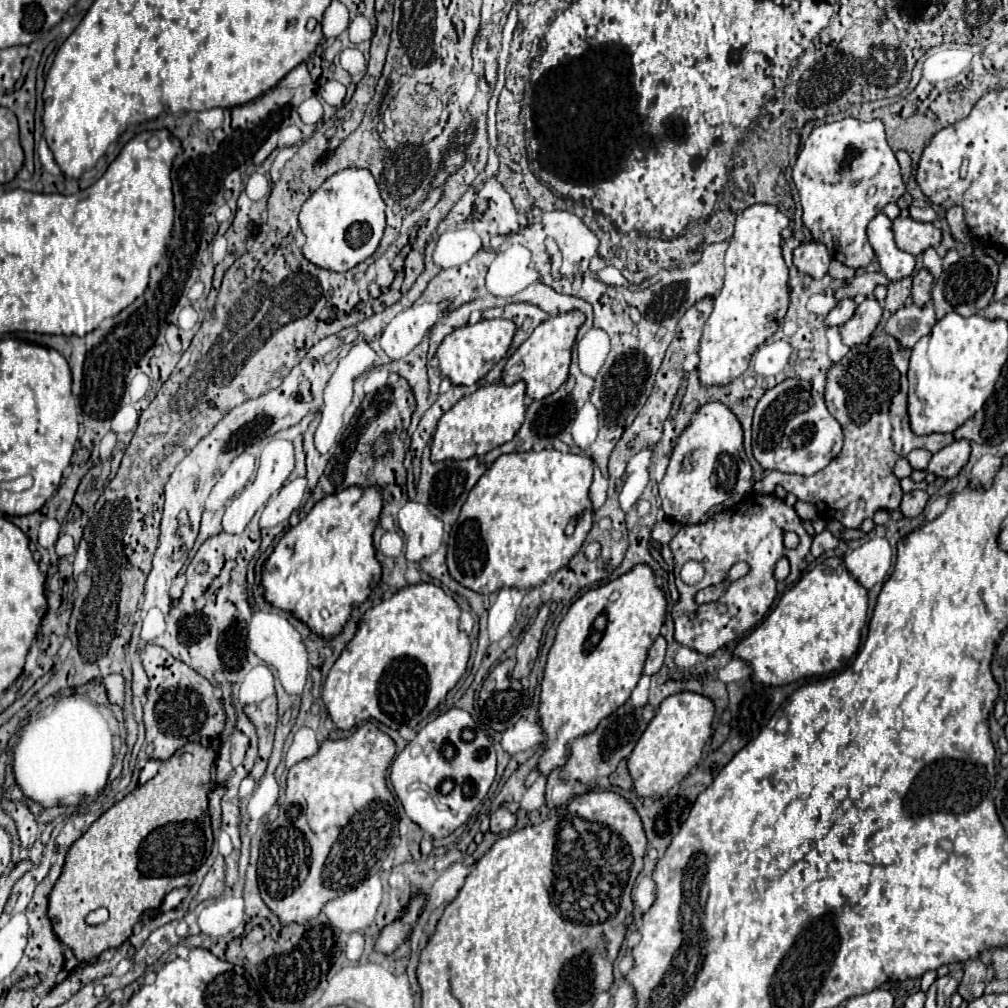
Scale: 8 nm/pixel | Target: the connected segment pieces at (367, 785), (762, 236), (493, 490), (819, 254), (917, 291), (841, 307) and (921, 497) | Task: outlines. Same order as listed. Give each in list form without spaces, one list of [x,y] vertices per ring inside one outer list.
[[[364,722],[348,738],[324,740],[314,756],[290,768],[286,798],[278,818],[270,824],[266,836],[262,836],[258,858],[262,900],[282,924],[302,924],[316,918],[328,900],[342,896],[348,888],[356,888],[370,874],[382,870],[382,862],[398,840],[398,804],[386,786],[386,772],[394,754],[394,740],[372,722]]]
[[[754,204],[736,214],[734,236],[726,252],[726,278],[720,294],[714,298],[714,310],[706,320],[700,340],[700,382],[704,386],[728,384],[742,376],[754,350],[772,336],[790,304],[788,266],[782,258],[780,232],[788,226],[788,218],[770,204]]]
[[[554,448],[522,454],[512,452],[496,458],[496,462],[470,490],[458,522],[450,532],[446,560],[452,578],[474,592],[490,594],[510,586],[534,588],[542,584],[550,574],[564,568],[578,554],[594,522],[594,510],[588,496],[588,488],[592,484],[592,468],[594,462],[586,454],[580,456]]]
[[[820,242],[800,244],[794,250],[794,266],[802,274],[808,274],[812,278],[822,278],[828,272],[828,264],[830,264],[830,254],[826,246]]]
[[[922,268],[914,278],[912,278],[912,300],[916,306],[924,306],[930,302],[930,292],[932,292],[932,274]]]
[[[842,300],[842,302],[838,302],[834,306],[834,310],[824,318],[826,326],[842,326],[844,322],[848,322],[852,318],[854,308],[856,308],[854,300]]]
[[[914,490],[910,494],[904,494],[902,498],[902,504],[900,504],[900,512],[906,516],[906,518],[912,518],[912,516],[918,516],[924,506],[928,502],[928,494],[924,490]]]

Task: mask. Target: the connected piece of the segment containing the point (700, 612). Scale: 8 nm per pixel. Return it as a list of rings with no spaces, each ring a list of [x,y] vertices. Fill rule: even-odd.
[[[748,494],[740,504],[714,514],[708,522],[702,522],[700,526],[682,526],[678,534],[670,540],[670,548],[674,554],[674,576],[676,576],[676,588],[680,592],[680,600],[672,608],[672,620],[674,620],[674,638],[678,644],[688,646],[704,656],[714,654],[716,650],[724,648],[728,642],[734,642],[742,638],[752,626],[756,626],[764,614],[770,610],[774,598],[788,586],[792,586],[798,576],[798,564],[800,560],[810,552],[812,538],[806,534],[802,520],[798,518],[796,510],[788,506],[784,500],[776,498],[774,494]],[[784,532],[796,532],[800,536],[800,546],[794,550],[788,550],[784,546]],[[786,556],[790,560],[790,576],[784,582],[774,580],[774,566],[776,562]],[[688,560],[702,562],[706,576],[696,586],[688,586],[680,580],[680,568]],[[736,562],[748,562],[750,572],[732,582],[726,590],[726,594],[710,604],[696,604],[694,594],[700,588],[718,584],[726,578],[728,570]]]

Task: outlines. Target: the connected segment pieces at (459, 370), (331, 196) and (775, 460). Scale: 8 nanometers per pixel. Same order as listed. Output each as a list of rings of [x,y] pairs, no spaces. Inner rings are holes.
[[[496,318],[496,320],[480,320],[474,326],[462,326],[458,330],[454,330],[452,334],[448,334],[442,344],[436,350],[436,358],[438,358],[438,368],[440,372],[450,378],[450,382],[454,386],[474,386],[480,378],[484,378],[492,366],[502,360],[510,348],[512,336],[516,332],[514,322],[504,320],[504,318]]]
[[[344,168],[330,178],[302,204],[300,228],[306,236],[304,256],[324,270],[346,272],[370,258],[386,228],[386,204],[370,170]]]
[[[788,378],[770,388],[756,404],[752,424],[752,452],[764,470],[812,476],[828,466],[842,450],[842,428],[828,412],[824,398],[812,398],[812,386],[800,378]]]

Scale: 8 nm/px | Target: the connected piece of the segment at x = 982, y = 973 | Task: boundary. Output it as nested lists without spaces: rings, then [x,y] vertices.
[[[970,960],[964,964],[964,978],[960,982],[960,996],[966,1002],[980,998],[984,994],[986,972],[988,972],[988,966],[982,960]]]

